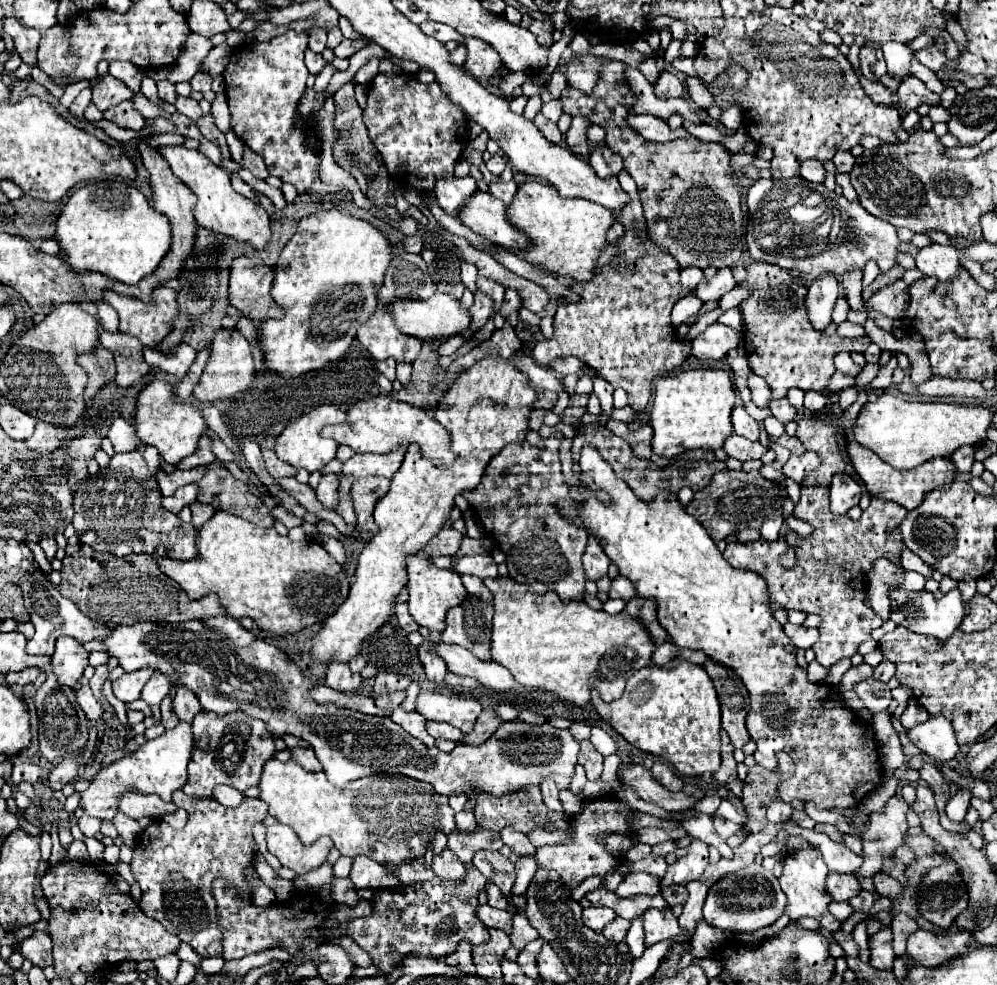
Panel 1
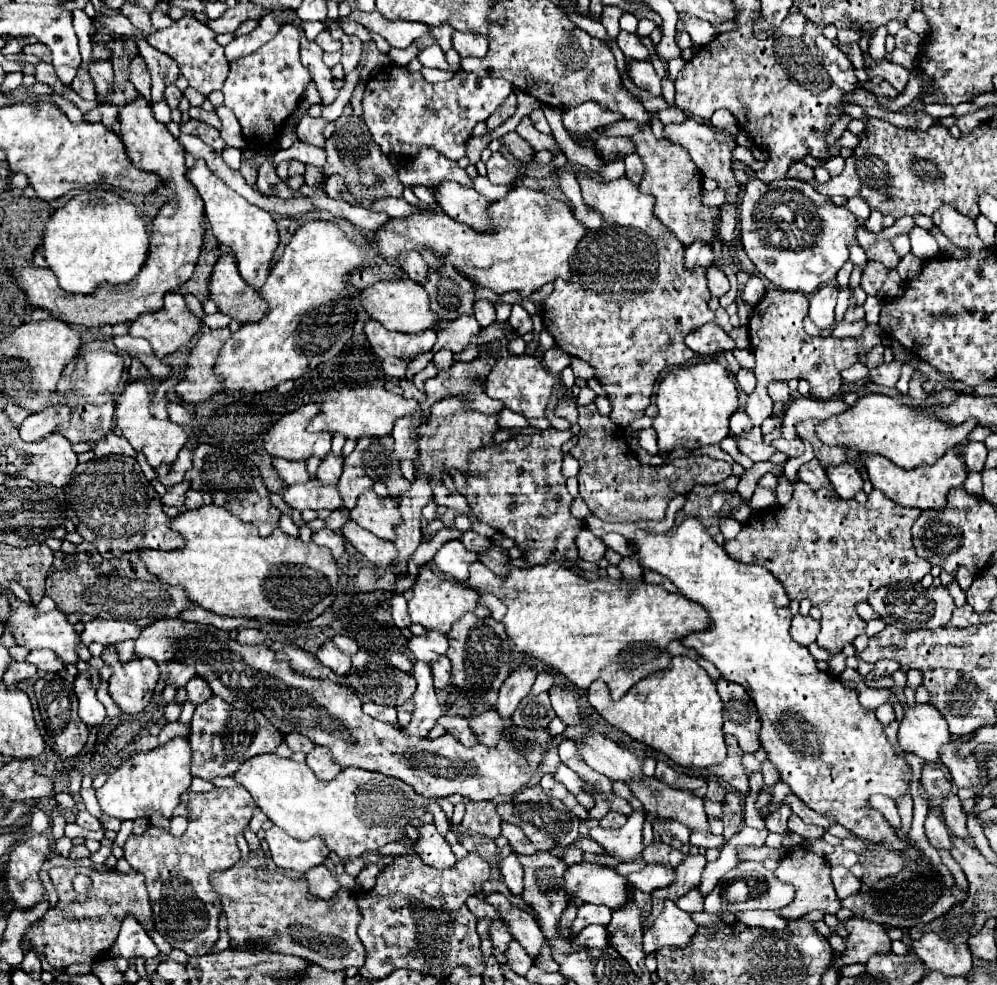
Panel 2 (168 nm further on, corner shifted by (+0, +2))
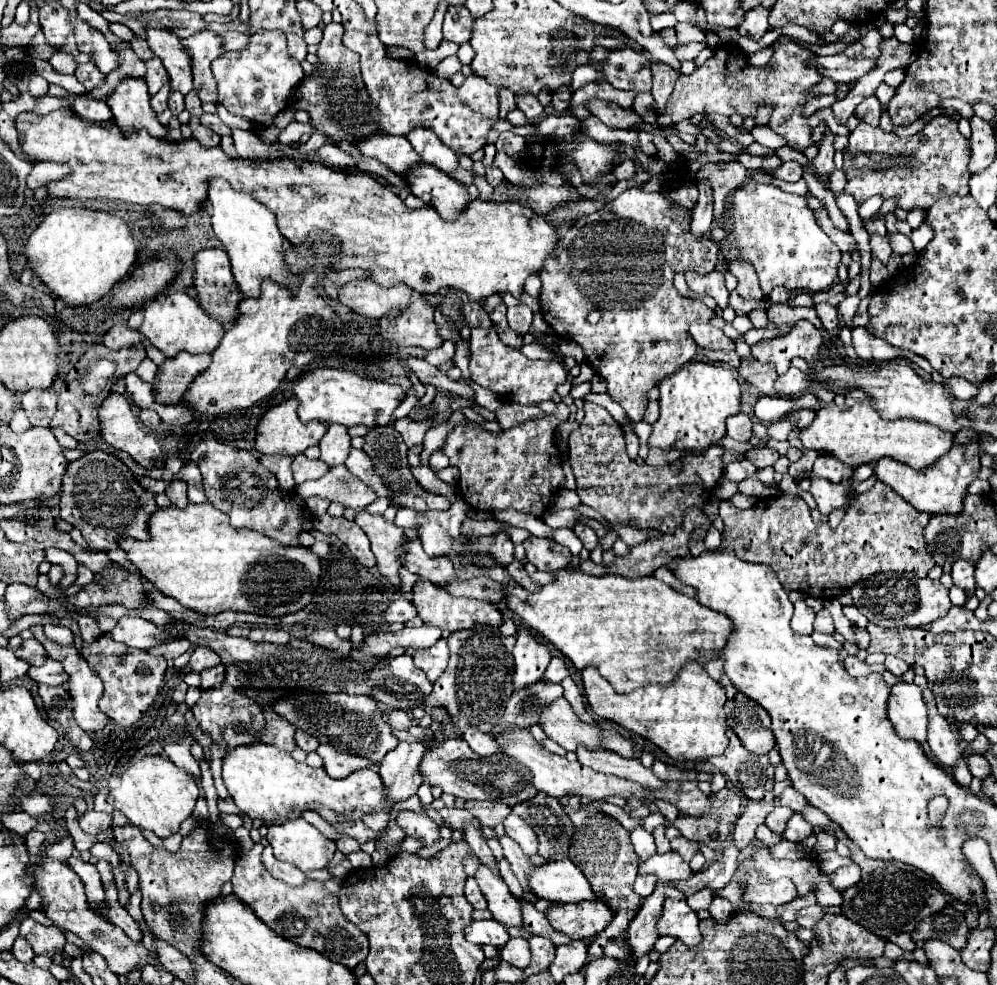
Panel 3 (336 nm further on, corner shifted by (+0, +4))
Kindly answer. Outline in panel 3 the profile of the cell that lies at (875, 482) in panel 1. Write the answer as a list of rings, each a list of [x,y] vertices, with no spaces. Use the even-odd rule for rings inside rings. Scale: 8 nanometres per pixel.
[[[955,444],[943,458],[939,458],[933,466],[913,470],[907,464],[901,464],[891,458],[879,458],[875,462],[873,474],[883,484],[889,484],[905,502],[913,504],[915,510],[929,512],[929,514],[959,514],[963,506],[963,496],[967,494],[967,486],[977,478],[981,464],[979,464],[979,444]]]

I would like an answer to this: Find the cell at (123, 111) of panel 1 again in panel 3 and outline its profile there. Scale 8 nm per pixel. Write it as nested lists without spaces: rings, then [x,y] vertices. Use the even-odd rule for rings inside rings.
[[[79,96],[73,104],[73,110],[77,116],[81,116],[89,122],[107,122],[113,118],[109,106],[103,100],[85,100]]]

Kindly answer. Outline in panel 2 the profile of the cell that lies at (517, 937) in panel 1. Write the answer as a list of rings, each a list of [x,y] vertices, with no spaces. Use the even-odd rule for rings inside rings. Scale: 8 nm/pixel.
[[[493,920],[491,926],[489,926],[489,940],[491,940],[495,950],[505,952],[507,944],[513,940],[513,936],[507,932],[507,928],[505,928],[505,924],[501,920]]]

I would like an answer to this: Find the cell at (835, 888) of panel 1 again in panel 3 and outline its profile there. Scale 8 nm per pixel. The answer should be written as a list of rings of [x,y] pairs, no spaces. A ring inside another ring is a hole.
[[[857,864],[843,866],[831,874],[831,882],[839,892],[845,892],[849,886],[855,886],[855,882],[859,880],[861,880],[861,870]]]

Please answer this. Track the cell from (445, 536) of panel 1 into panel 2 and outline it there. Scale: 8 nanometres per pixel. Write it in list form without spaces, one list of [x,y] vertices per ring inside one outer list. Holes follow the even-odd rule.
[[[465,532],[463,536],[461,536],[461,542],[465,544],[465,547],[471,552],[475,552],[477,556],[481,554],[481,552],[487,552],[493,544],[491,544],[491,538],[487,538],[487,536],[481,536],[481,534],[477,534],[477,532]]]

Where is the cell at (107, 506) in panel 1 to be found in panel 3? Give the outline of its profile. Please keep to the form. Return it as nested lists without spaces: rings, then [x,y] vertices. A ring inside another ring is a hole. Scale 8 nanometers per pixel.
[[[91,450],[83,458],[71,462],[67,466],[63,486],[61,486],[59,508],[61,508],[61,518],[81,530],[89,548],[103,550],[103,552],[119,548],[119,538],[125,538],[125,536],[131,536],[135,540],[149,540],[149,526],[147,524],[149,524],[149,518],[153,516],[153,512],[159,510],[159,506],[155,502],[155,494],[145,490],[139,484],[137,476],[115,454],[109,454],[103,450]]]

